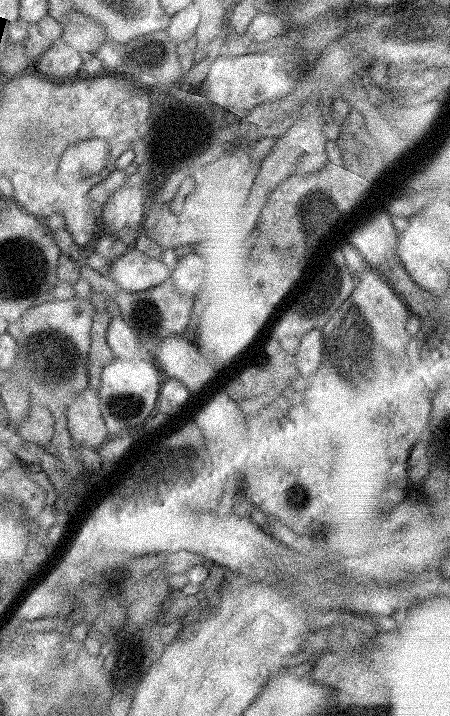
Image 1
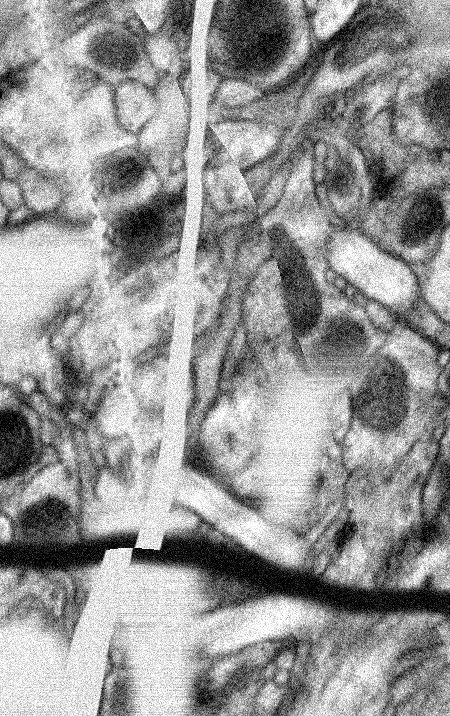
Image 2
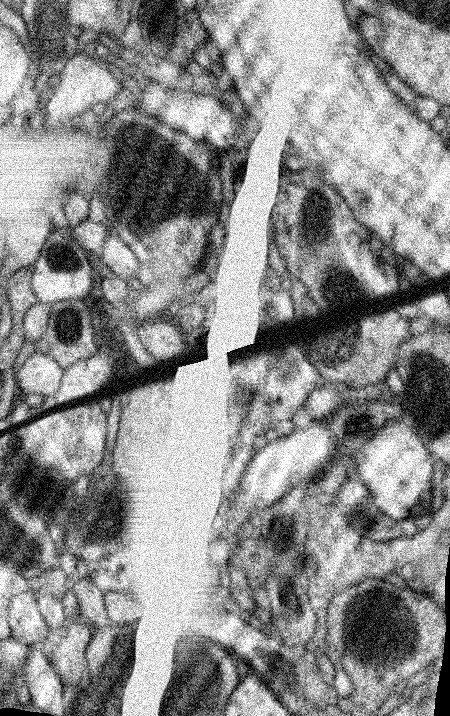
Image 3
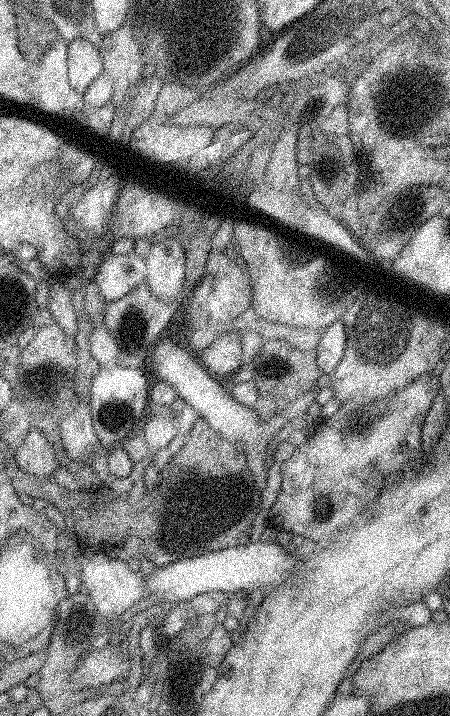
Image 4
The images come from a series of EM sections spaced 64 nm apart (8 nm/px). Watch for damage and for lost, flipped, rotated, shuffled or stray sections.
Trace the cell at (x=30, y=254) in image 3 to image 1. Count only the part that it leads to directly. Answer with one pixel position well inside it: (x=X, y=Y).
(x=86, y=427)

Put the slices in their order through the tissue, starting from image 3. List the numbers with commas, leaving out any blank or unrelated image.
3, 4, 2, 1

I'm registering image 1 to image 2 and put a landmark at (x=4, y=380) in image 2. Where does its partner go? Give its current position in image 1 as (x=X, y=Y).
(x=32, y=210)

